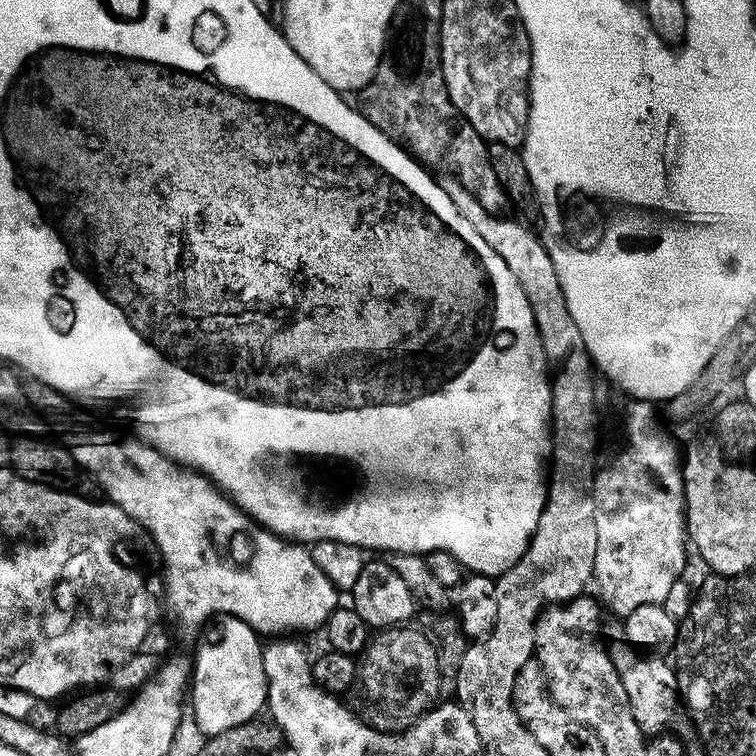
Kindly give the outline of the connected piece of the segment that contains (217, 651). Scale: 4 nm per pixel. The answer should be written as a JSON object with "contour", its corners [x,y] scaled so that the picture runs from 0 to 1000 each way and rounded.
{"contour":[[[308,815],[290,816],[284,823],[276,824],[265,839],[259,873],[257,868],[251,878],[251,931],[254,926],[254,947],[259,951],[261,966],[270,968],[271,975],[287,974],[294,971],[294,966],[337,954],[343,948],[339,946],[351,940],[354,929],[354,898],[344,874],[347,847],[331,827]]]}

